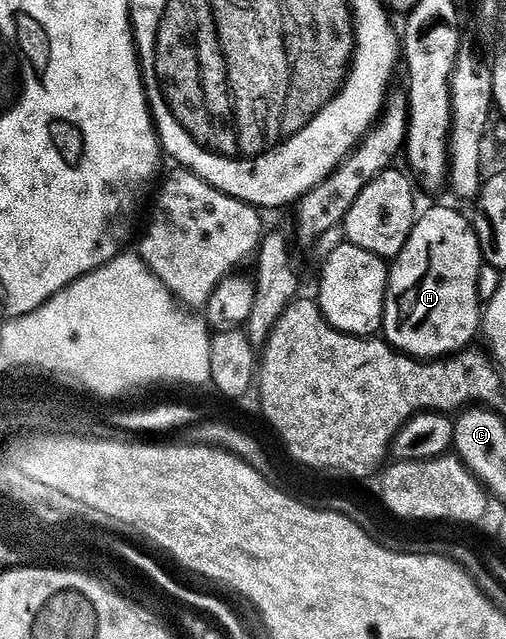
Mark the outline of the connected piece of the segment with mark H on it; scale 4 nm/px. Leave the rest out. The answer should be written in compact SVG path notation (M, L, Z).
M431 207L420 214L405 249L390 264L387 304L383 310L381 335L397 351L413 359L434 361L468 350L481 331L479 278L485 272L483 250L472 220L451 207Z

